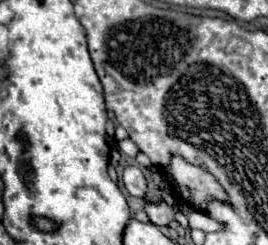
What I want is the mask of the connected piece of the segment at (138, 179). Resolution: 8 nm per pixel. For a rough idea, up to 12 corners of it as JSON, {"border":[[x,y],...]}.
{"border":[[127,166],[123,184],[133,196],[145,196],[147,176],[139,166]]}

